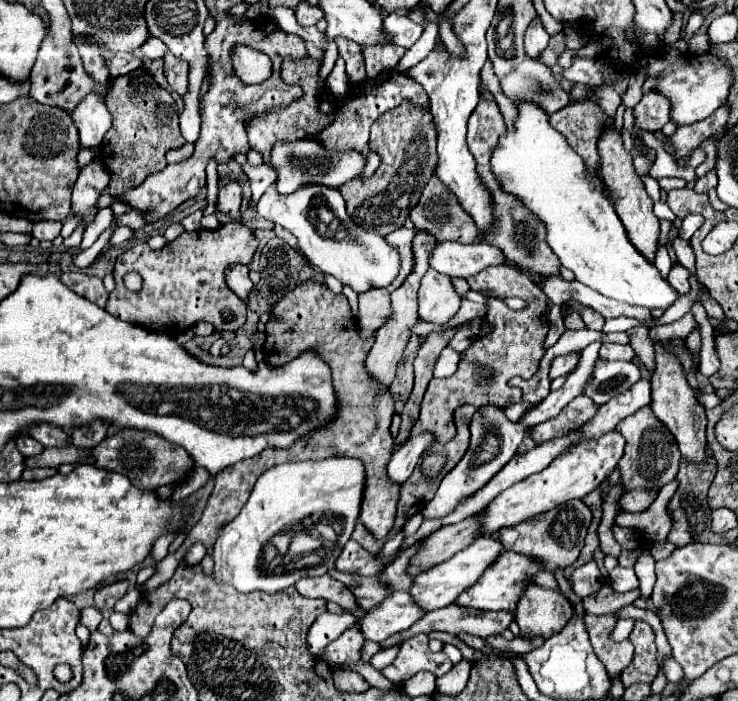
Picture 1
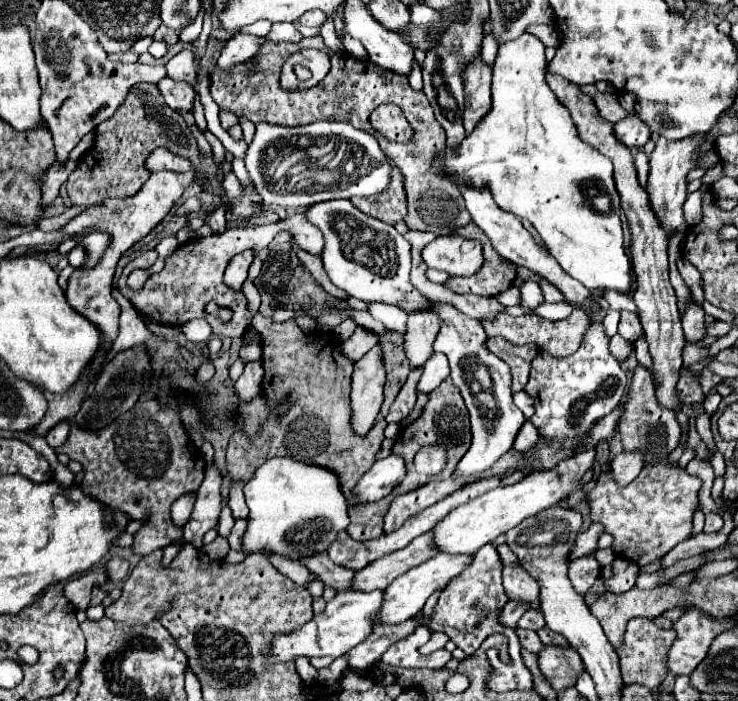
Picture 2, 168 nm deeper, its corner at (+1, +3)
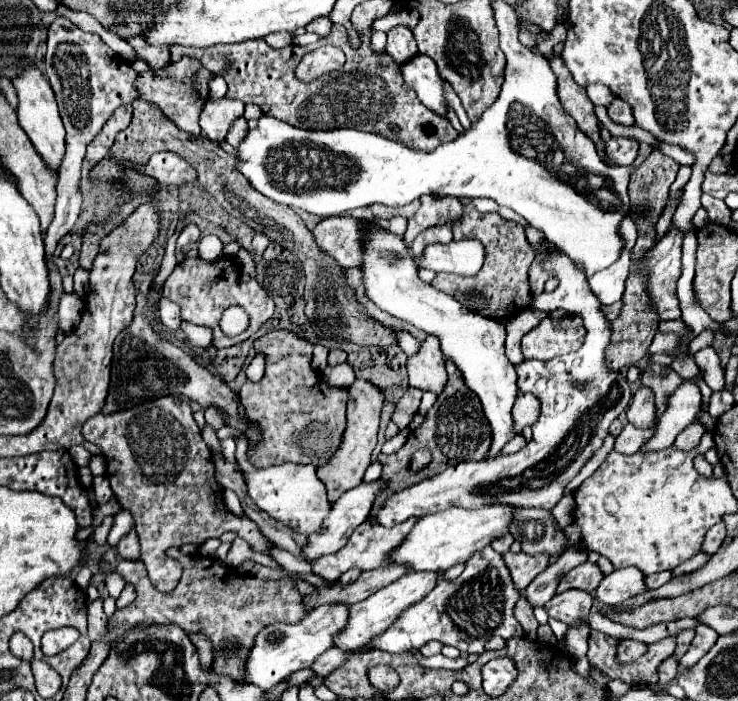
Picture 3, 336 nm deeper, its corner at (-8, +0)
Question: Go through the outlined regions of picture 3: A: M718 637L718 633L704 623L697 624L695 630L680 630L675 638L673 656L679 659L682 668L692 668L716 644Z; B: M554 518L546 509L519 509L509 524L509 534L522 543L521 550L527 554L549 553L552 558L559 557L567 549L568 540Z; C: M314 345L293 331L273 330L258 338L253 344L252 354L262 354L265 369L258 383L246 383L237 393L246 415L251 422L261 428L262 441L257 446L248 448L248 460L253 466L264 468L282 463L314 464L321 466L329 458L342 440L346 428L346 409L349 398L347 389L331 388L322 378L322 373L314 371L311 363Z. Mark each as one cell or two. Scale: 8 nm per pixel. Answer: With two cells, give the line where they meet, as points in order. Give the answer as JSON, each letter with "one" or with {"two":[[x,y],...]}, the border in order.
{"A":{"two":[[695,630],[689,645],[680,659]]},"B":"one","C":"one"}

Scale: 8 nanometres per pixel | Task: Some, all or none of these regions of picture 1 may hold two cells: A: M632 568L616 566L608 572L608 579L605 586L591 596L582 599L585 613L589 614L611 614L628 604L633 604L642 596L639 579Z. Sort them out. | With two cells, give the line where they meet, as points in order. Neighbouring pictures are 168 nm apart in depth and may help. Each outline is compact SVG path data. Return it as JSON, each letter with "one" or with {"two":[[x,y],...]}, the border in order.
{"A":{"two":[[606,581],[614,589],[621,592],[637,588]]}}

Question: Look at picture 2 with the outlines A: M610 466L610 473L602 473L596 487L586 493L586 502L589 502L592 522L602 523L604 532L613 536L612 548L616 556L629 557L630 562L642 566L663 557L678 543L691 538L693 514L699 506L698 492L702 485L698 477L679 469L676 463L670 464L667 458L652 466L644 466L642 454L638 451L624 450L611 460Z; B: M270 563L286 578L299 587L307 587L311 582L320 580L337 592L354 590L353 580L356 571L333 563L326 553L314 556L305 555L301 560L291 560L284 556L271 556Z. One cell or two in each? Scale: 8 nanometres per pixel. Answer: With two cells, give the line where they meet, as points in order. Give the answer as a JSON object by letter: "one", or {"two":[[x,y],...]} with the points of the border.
{"A":{"two":[[643,465],[638,475],[625,485],[616,484],[610,472]]},"B":{"two":[[300,560],[309,569],[318,579]]}}

